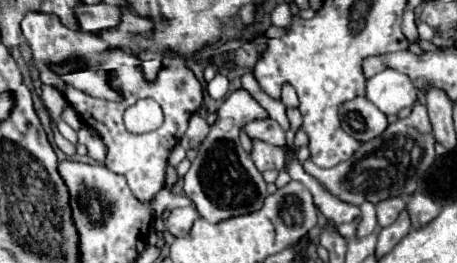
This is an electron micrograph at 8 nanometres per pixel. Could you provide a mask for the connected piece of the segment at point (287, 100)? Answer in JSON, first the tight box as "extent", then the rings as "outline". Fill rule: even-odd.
{"extent":[282,83,298,107],"outline":[[[286,83],[282,87],[282,103],[286,107],[298,107],[298,97],[296,97],[296,91],[294,91],[294,87],[290,83]]]}

